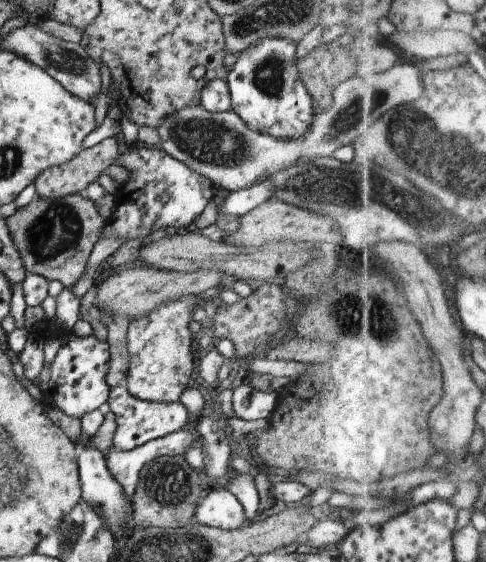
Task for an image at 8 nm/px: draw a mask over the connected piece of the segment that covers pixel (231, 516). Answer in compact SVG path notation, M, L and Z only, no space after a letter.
M220 484L200 501L192 522L224 530L236 530L246 524L246 520L245 510L240 501Z

